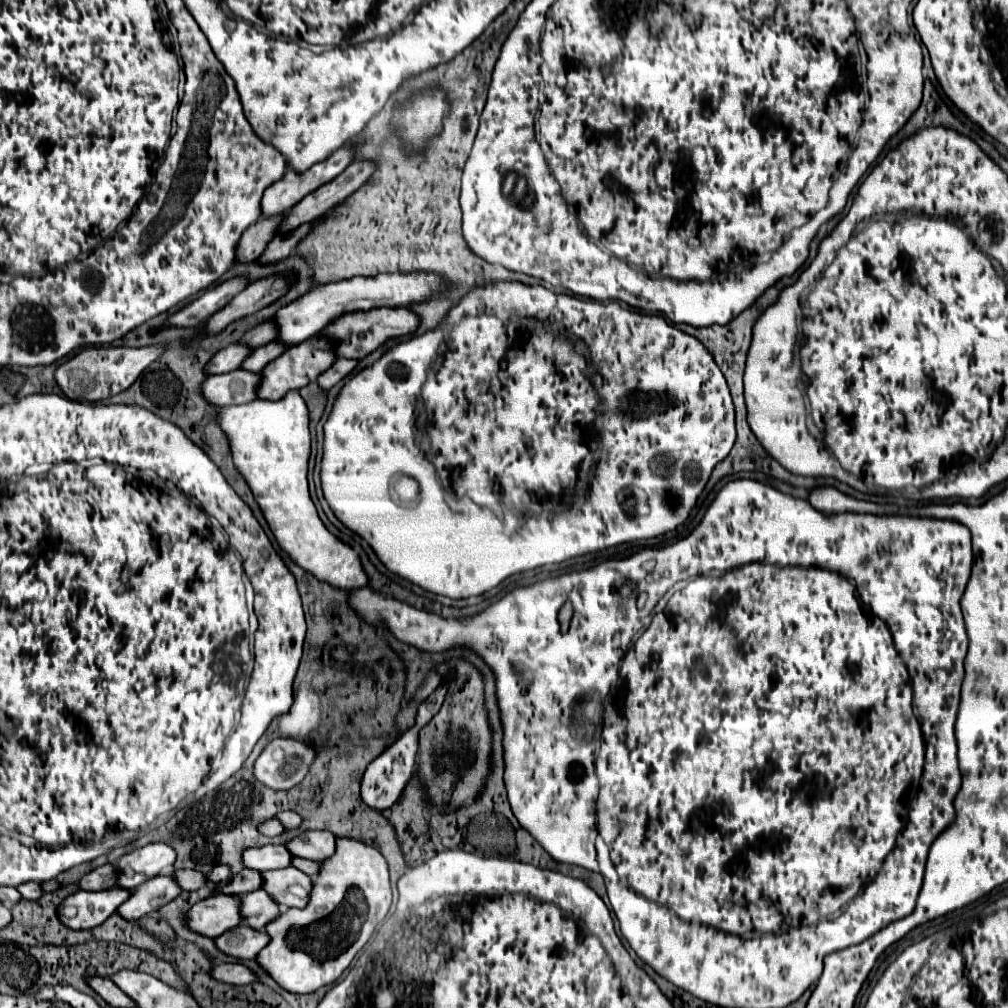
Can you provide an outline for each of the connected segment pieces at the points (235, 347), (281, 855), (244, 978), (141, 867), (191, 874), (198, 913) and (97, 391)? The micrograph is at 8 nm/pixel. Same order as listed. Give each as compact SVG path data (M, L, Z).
M231 344L223 350L219 350L213 356L213 362L209 362L209 374L223 374L229 370L237 370L241 366L241 362L253 352L253 348L249 344Z
M261 846L261 848L249 848L245 850L245 866L253 870L277 870L287 868L293 860L293 854L287 850L287 846Z
M233 962L233 964L219 964L213 968L213 978L221 980L221 982L229 982L229 984L251 984L251 982L259 982L257 974L251 972L247 966Z
M163 842L147 844L139 850L133 850L121 858L117 870L121 870L121 880L117 886L129 886L129 890L139 884L155 878L157 874L173 870L177 852Z
M175 870L173 874L177 874L177 882L181 882L183 890L199 890L201 886L209 882L205 874L195 872L195 870Z
M215 894L197 902L189 910L189 926L205 936L217 938L223 932L239 926L241 918L241 900L235 894Z
M155 344L155 346L143 346L143 348L127 348L127 346L93 346L83 352L79 352L75 358L67 360L61 364L55 372L57 384L65 392L67 398L79 400L79 402L97 402L105 400L117 392L127 390L137 376L151 364L155 362L161 354L165 352L165 346Z

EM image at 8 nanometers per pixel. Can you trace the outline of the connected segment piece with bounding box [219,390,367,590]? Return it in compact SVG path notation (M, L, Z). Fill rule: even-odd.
M293 390L279 400L253 400L249 404L225 406L219 410L219 424L229 438L233 462L247 478L279 546L303 570L323 582L347 590L367 586L367 574L359 554L325 528L311 500L307 482L311 456L309 410L301 394Z

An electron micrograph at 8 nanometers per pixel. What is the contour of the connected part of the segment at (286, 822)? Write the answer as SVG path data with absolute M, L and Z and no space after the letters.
M281 812L277 818L283 822L283 826L285 826L287 830L291 830L291 828L299 828L301 822L303 822L301 814L297 814L297 812Z

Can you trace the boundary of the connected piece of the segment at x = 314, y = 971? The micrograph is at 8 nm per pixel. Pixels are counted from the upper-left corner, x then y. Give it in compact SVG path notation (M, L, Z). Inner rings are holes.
M337 838L337 854L321 862L319 878L313 878L313 898L303 910L289 908L263 930L271 936L257 962L287 990L309 994L333 984L367 944L377 924L391 908L391 884L387 862L373 846L351 838Z

